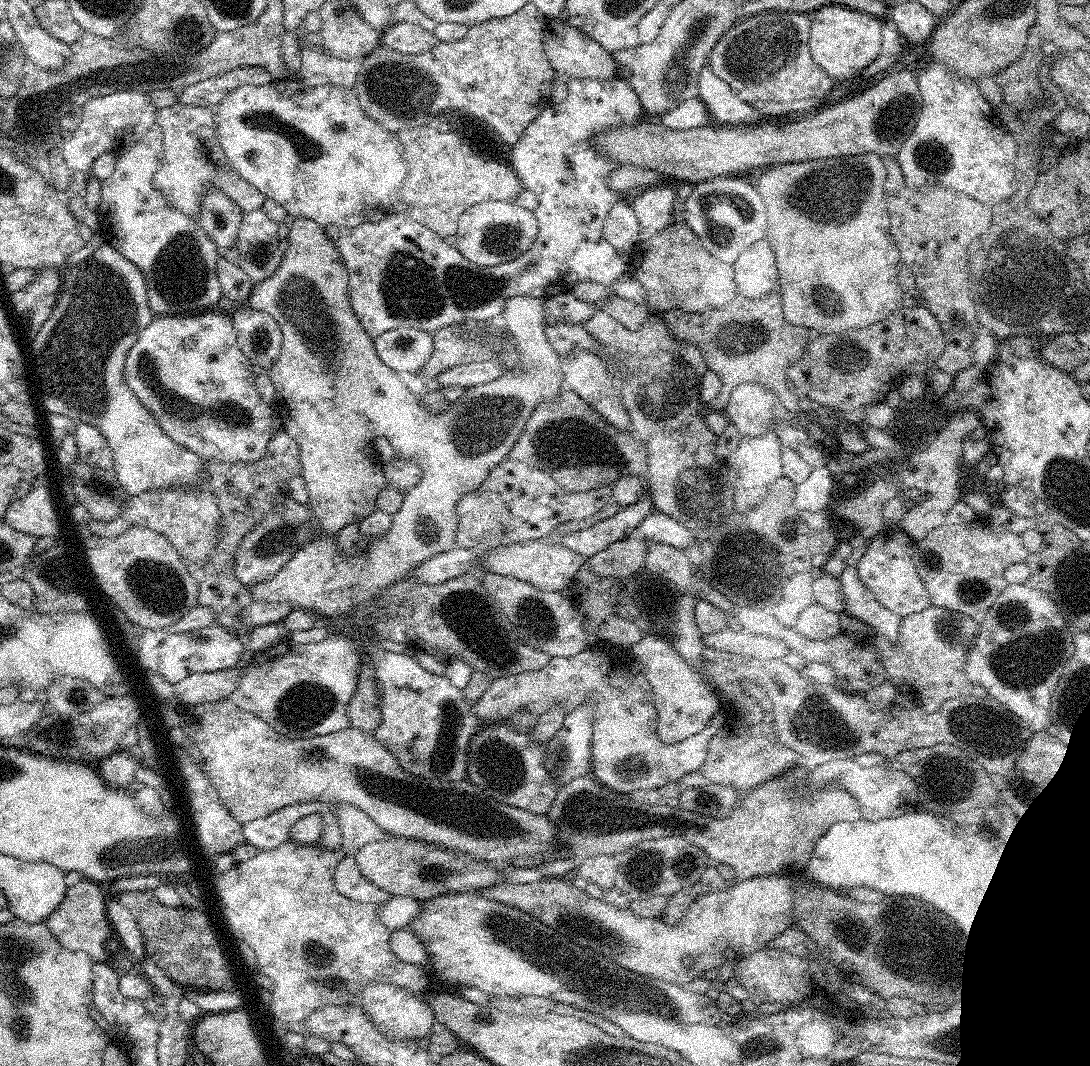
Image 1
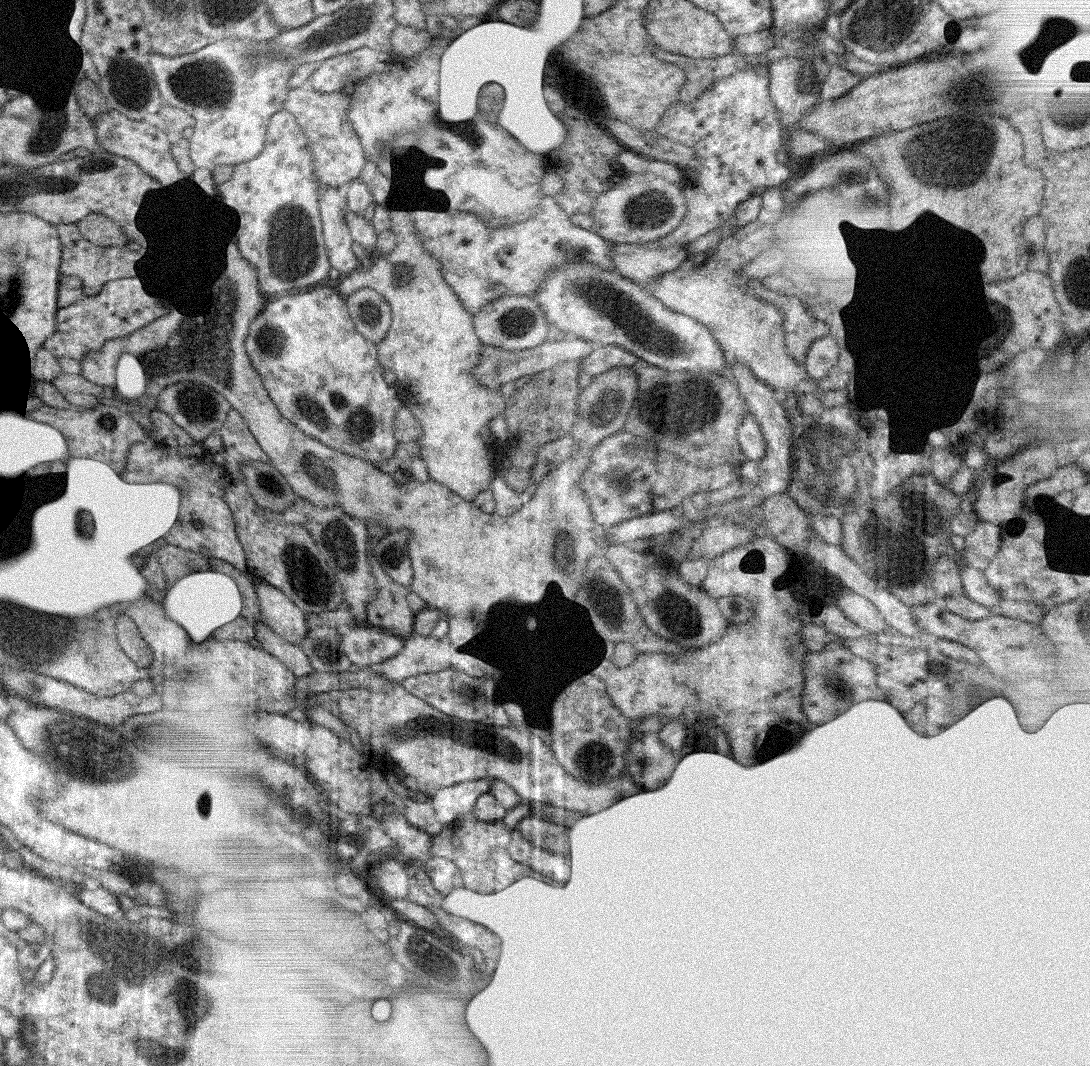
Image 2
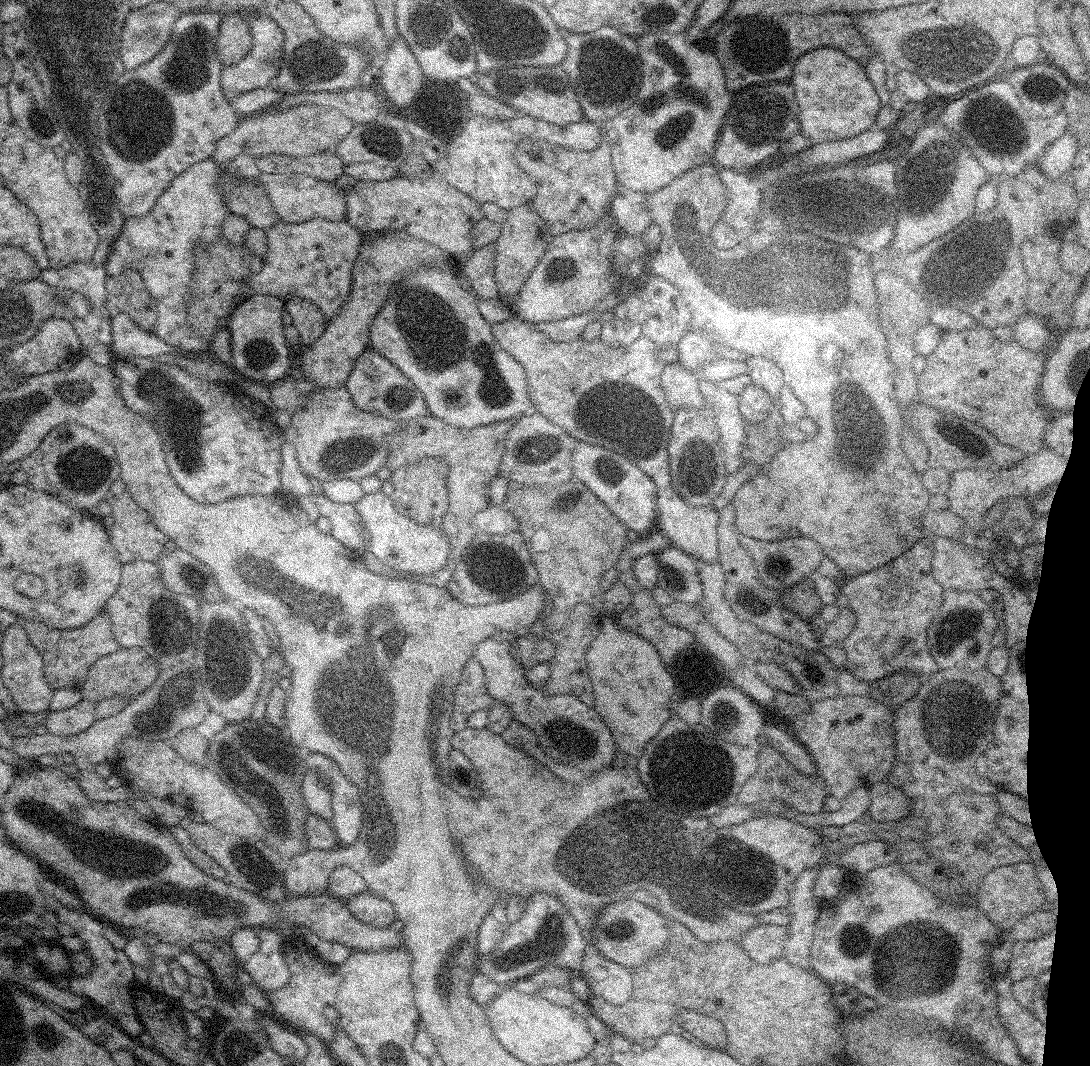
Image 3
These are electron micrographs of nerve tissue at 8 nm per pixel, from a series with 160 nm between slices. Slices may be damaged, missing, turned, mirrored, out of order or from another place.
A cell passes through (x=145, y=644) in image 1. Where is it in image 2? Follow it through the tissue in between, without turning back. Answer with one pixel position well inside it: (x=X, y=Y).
(x=363, y=647)

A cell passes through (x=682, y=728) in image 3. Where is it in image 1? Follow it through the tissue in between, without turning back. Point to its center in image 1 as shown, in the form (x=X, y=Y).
(x=687, y=704)

